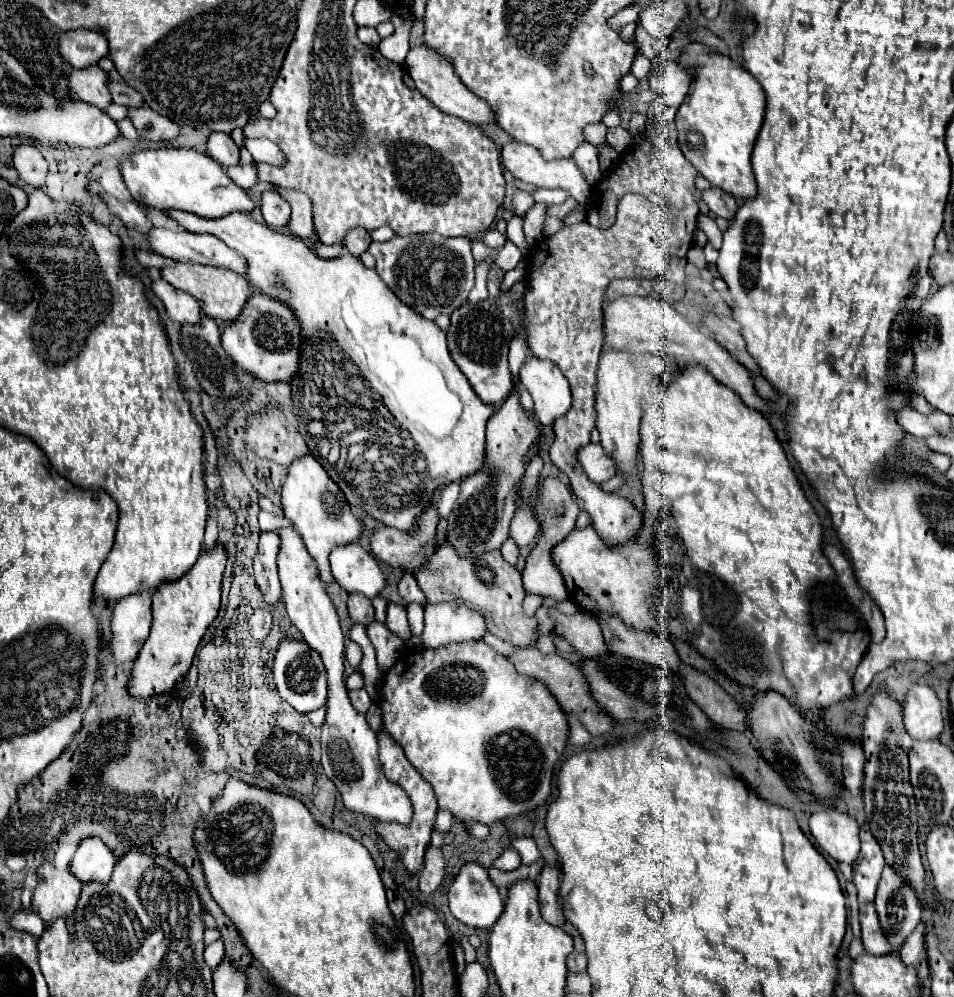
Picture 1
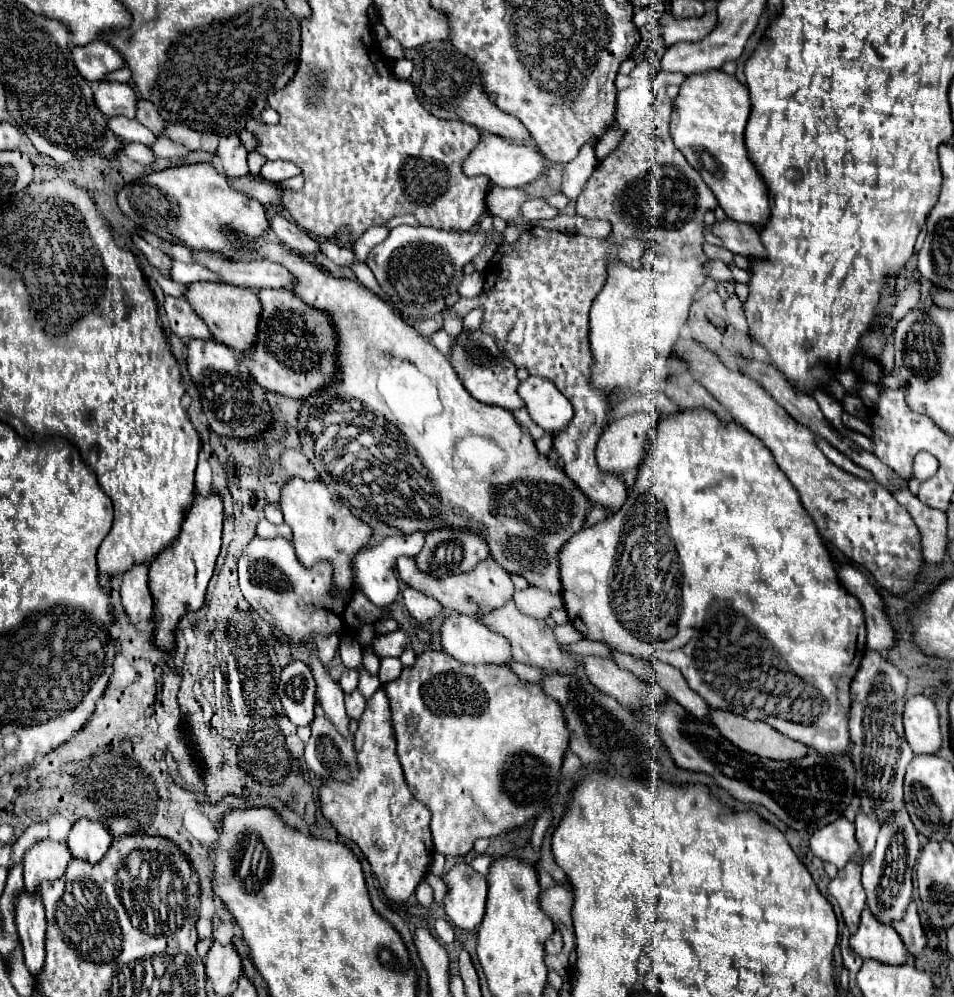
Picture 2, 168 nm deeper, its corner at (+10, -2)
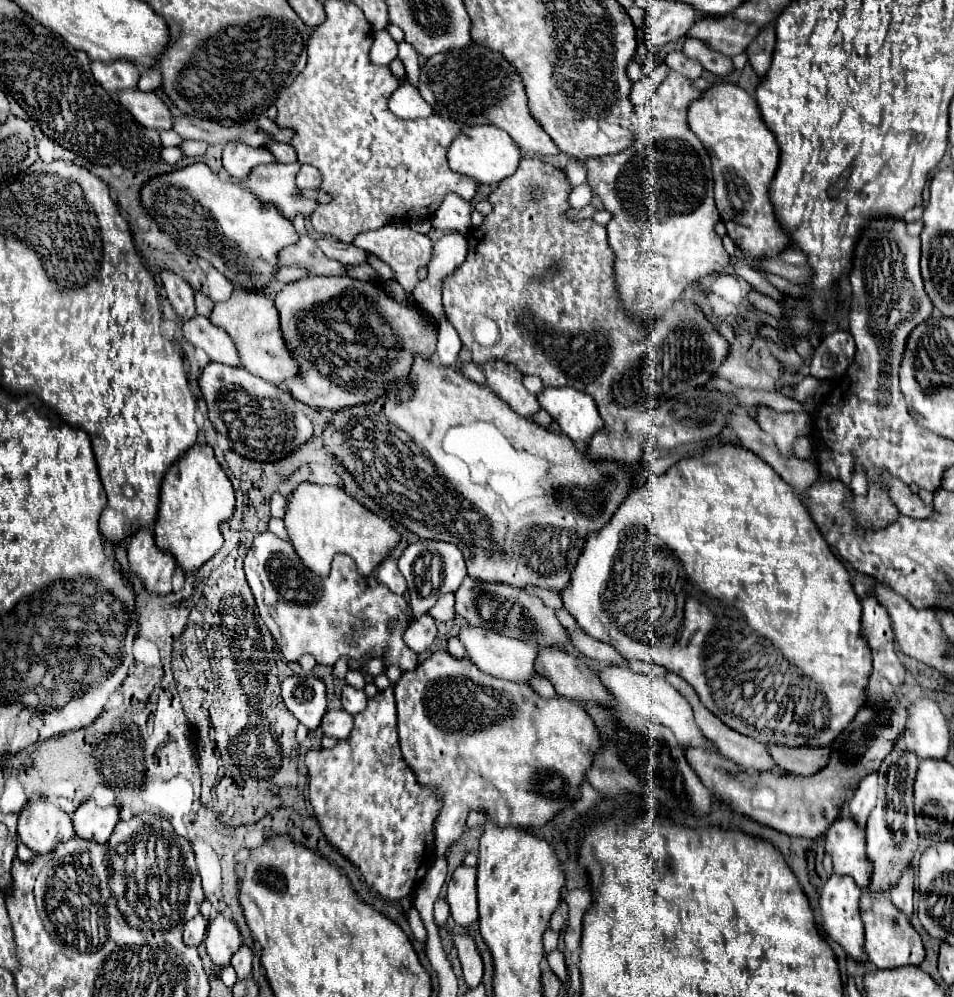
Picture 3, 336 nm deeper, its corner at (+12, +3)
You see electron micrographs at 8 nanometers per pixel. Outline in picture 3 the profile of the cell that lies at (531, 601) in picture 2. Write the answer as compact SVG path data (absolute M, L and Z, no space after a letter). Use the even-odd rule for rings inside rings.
M561 609L561 611L555 611L557 613L557 617L559 617L559 621L561 621L561 625L565 627L565 629L571 629L571 631L581 631L581 633L585 633L579 625L577 625L577 621L575 621L575 617L569 613L569 611L565 611L565 609Z

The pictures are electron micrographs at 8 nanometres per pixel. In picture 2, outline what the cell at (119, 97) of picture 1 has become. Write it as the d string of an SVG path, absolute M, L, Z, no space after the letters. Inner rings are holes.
M137 100L137 120L155 134L161 132L165 126L161 116L157 114L157 108L149 100Z

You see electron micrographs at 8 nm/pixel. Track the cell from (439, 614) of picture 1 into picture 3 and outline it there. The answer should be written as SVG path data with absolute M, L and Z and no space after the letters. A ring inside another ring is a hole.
M463 627L459 633L459 639L463 641L469 659L483 671L499 679L515 681L515 683L529 683L535 675L535 659L537 659L537 647L519 639L503 637L499 633L491 633L479 627Z

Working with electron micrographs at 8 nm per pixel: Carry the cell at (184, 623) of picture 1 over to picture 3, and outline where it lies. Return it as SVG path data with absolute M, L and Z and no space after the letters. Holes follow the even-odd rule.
M193 445L165 473L161 483L161 503L155 519L155 539L161 549L167 549L177 559L185 573L197 571L223 545L219 525L235 513L235 489L219 467L211 445Z

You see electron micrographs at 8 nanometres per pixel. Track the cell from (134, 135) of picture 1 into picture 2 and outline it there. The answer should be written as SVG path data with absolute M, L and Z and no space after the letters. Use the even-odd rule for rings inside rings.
M161 138L161 140L157 140L155 144L151 144L149 150L151 150L153 154L157 154L159 158L181 158L181 156L185 156L185 154L189 152L187 148L177 146L177 144L173 144L171 140L167 140L167 138Z

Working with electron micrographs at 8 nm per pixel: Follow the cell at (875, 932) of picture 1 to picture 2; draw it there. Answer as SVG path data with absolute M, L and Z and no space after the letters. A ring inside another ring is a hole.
M867 908L861 912L859 928L849 944L863 960L871 958L887 964L905 964L909 958L899 934L891 926L881 926Z

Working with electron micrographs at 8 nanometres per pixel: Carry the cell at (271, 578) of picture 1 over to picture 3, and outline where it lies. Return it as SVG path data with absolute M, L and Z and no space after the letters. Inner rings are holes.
M265 531L255 537L245 557L245 575L261 619L287 663L309 653L319 665L333 665L341 657L383 657L385 669L395 665L401 671L411 671L419 665L419 657L403 641L409 625L405 599L391 593L377 577L359 575L351 557L337 555L329 575L319 577L303 565L291 541Z

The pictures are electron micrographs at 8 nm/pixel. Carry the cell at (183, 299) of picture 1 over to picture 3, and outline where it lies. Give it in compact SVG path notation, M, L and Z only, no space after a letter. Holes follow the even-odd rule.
M197 315L191 321L185 321L183 333L187 341L203 349L211 357L211 361L231 365L231 367L243 367L233 339L223 329L215 327L207 317Z

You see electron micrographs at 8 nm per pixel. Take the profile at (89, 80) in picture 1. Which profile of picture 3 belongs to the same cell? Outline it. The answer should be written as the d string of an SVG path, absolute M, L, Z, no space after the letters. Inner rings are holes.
M139 89L133 91L121 91L117 95L131 113L135 113L135 119L141 125L147 125L151 129L173 129L173 115L167 107L167 103L157 93L143 93Z

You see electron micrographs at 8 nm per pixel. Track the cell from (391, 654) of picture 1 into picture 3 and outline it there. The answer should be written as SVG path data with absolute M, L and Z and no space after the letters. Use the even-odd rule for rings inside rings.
M425 613L425 615L421 615L419 619L415 619L415 621L409 625L409 629L407 629L407 633L405 633L405 641L407 641L407 645L409 645L415 653L423 653L425 649L429 649L429 645L431 645L433 639L435 639L435 635L437 635L435 619L433 619L429 613Z

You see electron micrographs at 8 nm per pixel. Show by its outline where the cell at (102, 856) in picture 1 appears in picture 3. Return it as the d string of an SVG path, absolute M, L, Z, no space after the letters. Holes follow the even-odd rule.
M95 799L81 803L73 813L75 833L83 839L97 843L107 843L117 823L119 823L119 809L115 805L99 807Z

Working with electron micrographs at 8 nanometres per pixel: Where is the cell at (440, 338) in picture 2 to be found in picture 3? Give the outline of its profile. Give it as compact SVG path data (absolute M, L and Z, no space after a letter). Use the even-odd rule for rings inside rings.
M465 363L461 371L463 371L463 375L465 375L467 379L475 381L477 385L487 385L487 379L485 379L485 375L481 373L481 369L479 369L479 367L475 367L475 363Z

